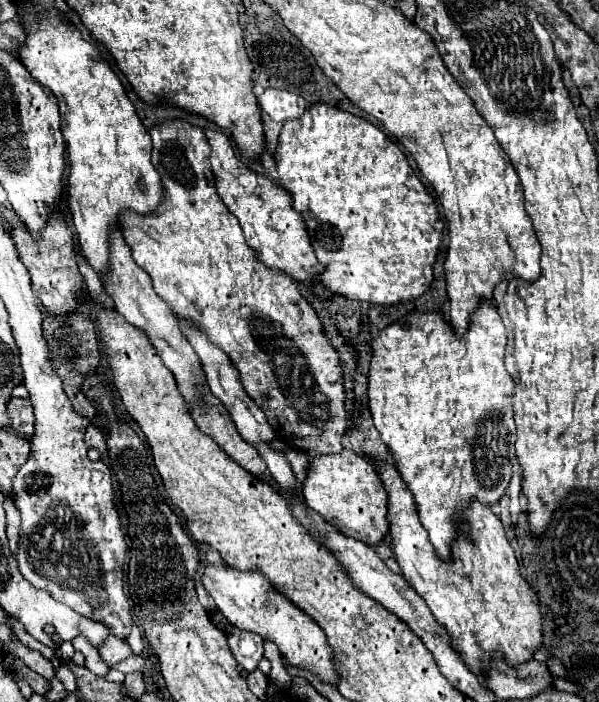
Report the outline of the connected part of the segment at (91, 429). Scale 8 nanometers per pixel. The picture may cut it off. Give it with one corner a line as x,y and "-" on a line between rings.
89,424
85,431
85,444
91,446
91,448
97,448
101,452
105,452
105,434
95,426
95,424

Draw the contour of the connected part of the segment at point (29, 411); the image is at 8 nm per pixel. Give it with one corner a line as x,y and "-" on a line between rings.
13,398
9,408
11,428
21,436
31,436
35,432
35,414
29,398

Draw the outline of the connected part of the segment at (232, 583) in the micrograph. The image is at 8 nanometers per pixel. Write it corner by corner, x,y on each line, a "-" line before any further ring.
203,562
203,576
201,582
205,590
215,600
219,612
237,628
251,630
261,634
263,638
273,640
279,646
279,652
287,658
289,664
301,666
311,670
323,682
337,684
337,672
331,662
331,646
325,640
325,632
319,624
307,616
301,608
297,608
289,598
285,598
279,588
275,588
267,576
257,570
241,572
229,564
215,566
211,562

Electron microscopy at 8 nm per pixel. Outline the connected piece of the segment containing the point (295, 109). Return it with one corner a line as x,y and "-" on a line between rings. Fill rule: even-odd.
265,90
263,96
259,96
259,106
265,114
269,114
275,122
285,122
303,116
307,104
301,96
285,92
285,90

